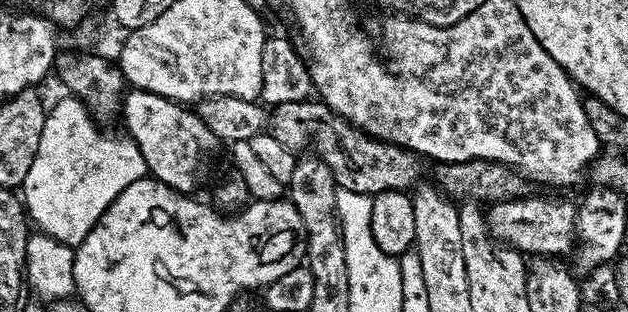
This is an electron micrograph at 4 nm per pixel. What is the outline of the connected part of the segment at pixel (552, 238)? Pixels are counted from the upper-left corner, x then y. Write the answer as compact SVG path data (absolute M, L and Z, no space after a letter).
M530 194L520 200L503 200L494 203L490 208L493 209L488 209L487 219L493 235L508 244L510 248L515 248L522 254L536 254L541 258L561 258L564 252L574 251L577 235L577 204L574 201L552 200L549 196Z

